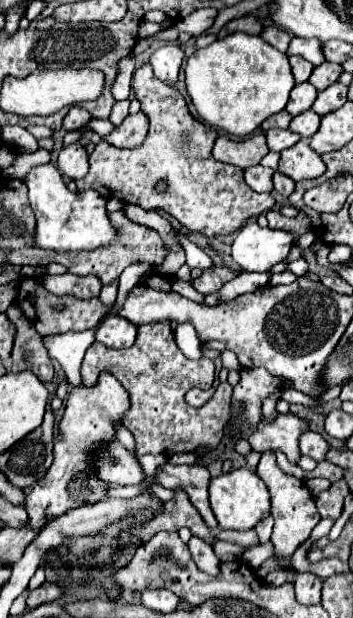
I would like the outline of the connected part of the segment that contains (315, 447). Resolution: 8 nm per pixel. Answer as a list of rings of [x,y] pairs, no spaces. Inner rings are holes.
[[[306,431],[300,437],[300,451],[304,455],[312,457],[314,461],[324,461],[326,459],[326,453],[330,451],[330,445],[328,445],[328,441],[320,433]]]

